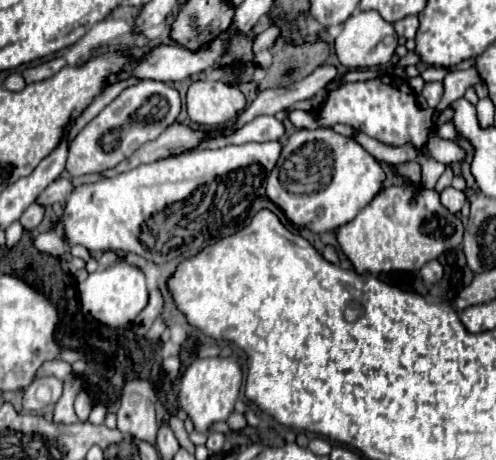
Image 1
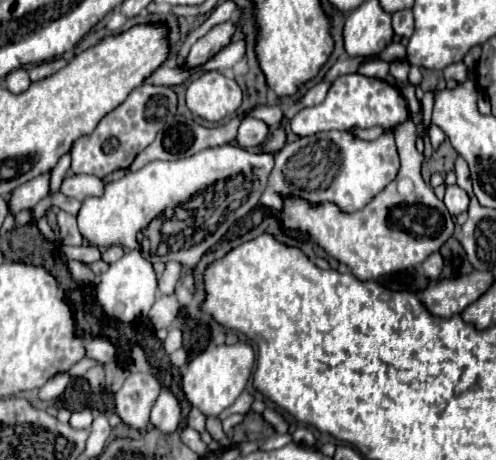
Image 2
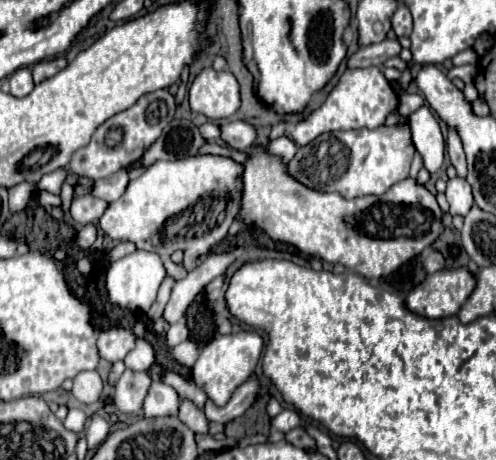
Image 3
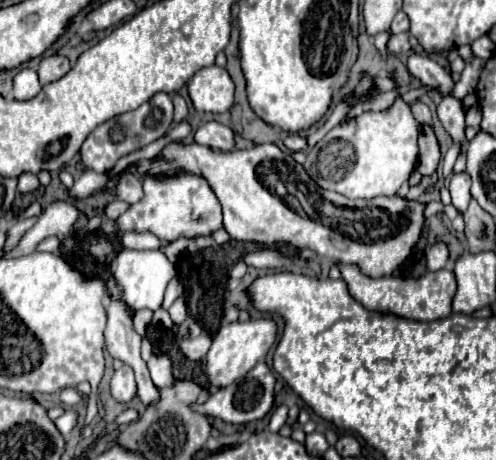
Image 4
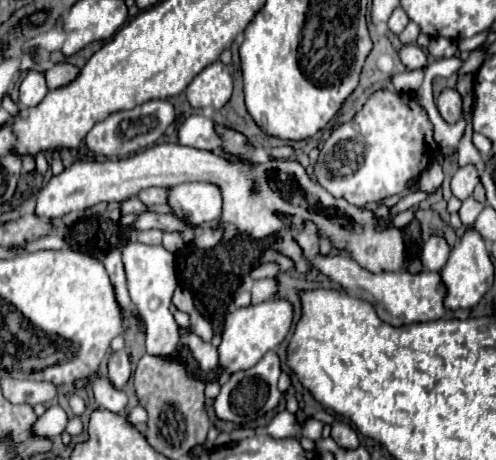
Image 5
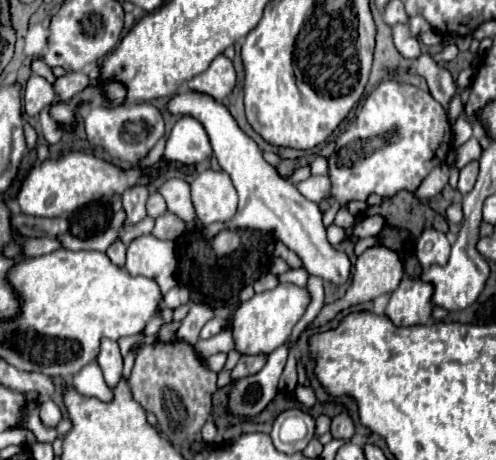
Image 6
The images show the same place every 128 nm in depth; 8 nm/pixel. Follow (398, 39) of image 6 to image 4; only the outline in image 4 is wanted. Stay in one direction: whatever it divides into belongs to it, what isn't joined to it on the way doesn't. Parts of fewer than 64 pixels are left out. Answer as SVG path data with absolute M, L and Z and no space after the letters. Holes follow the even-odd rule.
M412 52L410 58L408 58L408 62L406 62L406 68L424 86L434 86L442 94L448 94L450 88L452 88L450 74L436 60L432 60L428 54L416 54L416 52Z

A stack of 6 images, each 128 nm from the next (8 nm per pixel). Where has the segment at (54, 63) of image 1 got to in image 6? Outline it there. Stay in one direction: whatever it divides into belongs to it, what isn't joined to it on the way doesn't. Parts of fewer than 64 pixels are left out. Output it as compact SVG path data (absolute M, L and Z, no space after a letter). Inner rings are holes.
M68 72L66 76L56 78L54 90L62 96L62 100L72 100L88 86L92 86L92 80L84 72Z

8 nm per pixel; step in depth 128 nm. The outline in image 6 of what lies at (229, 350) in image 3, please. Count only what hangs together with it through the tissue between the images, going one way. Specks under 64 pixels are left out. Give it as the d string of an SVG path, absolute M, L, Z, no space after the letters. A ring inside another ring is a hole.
M280 282L276 288L260 292L248 302L242 302L240 308L234 312L234 322L232 322L236 350L240 354L262 354L262 352L270 354L272 350L276 350L288 340L292 328L304 316L308 304L310 304L308 288L286 284L286 282Z

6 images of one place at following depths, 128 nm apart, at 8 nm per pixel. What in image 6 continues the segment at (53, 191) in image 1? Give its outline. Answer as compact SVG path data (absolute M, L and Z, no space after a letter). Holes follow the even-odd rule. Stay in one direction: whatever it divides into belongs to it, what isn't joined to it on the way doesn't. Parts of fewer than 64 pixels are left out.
M182 176L168 178L162 186L158 186L158 192L164 196L168 210L178 214L184 222L194 222L196 220L196 210L192 208L192 194L190 194L190 184Z

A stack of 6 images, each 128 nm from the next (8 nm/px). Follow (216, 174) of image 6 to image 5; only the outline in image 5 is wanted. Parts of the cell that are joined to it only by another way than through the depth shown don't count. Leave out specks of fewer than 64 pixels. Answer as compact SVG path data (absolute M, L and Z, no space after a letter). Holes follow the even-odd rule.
M178 184L170 190L168 202L178 216L184 216L194 224L212 222L222 216L222 196L216 184Z

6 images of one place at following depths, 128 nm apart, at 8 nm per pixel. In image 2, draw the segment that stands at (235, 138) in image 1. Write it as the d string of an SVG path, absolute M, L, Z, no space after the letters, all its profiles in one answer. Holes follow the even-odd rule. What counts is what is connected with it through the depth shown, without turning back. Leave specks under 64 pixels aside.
M244 118L236 134L236 144L246 150L256 150L266 142L266 138L268 138L268 126L262 120Z

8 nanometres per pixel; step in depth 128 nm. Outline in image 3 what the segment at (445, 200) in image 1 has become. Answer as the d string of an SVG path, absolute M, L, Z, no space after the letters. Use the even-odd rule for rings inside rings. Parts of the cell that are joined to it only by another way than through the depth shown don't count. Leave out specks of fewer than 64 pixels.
M450 178L448 180L448 188L446 188L446 198L448 198L448 204L450 204L450 214L456 216L466 216L466 212L472 208L474 204L474 198L472 198L472 190L470 190L470 184L466 178Z

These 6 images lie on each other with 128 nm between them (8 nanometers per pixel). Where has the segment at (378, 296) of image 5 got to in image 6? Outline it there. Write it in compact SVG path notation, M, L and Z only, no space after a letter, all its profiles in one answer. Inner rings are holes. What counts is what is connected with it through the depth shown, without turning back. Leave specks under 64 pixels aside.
M184 90L184 92L176 92L168 100L166 108L174 116L192 116L204 126L220 168L232 178L232 184L240 196L236 216L228 222L206 226L208 238L214 238L214 234L218 234L224 228L232 228L232 230L252 228L252 230L272 232L280 242L284 242L290 250L294 250L302 258L302 264L310 274L316 274L334 284L348 282L350 260L344 252L330 246L330 242L326 238L326 228L322 224L324 212L320 210L320 206L316 202L306 200L288 180L284 180L276 172L274 166L270 166L262 158L262 152L256 146L256 142L240 130L234 116L222 102L214 100L212 96L208 96L204 92ZM404 278L400 286L390 294L386 316L396 326L418 326L430 322L430 296L432 286L422 280L408 280Z

